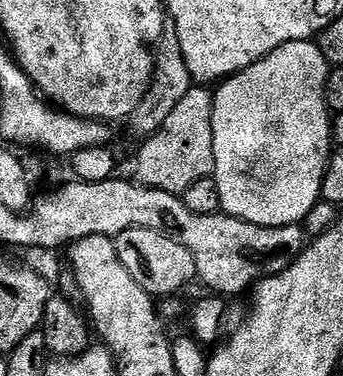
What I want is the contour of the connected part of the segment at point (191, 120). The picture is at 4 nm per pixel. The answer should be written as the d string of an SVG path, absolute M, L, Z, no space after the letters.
M192 86L176 104L161 128L147 139L136 158L135 181L181 195L196 180L209 177L214 170L214 134L211 132L213 93L202 86Z

